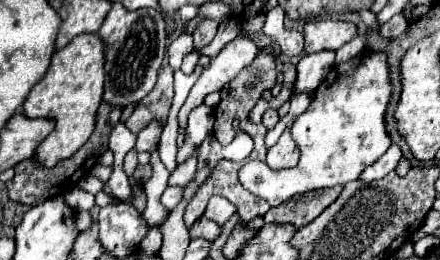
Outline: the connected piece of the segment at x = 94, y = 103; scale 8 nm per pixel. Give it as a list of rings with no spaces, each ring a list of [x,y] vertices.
[[[97,33],[77,35],[67,47],[53,55],[51,69],[23,103],[23,113],[27,117],[49,117],[57,121],[53,133],[49,133],[35,151],[39,163],[53,167],[57,161],[71,157],[87,143],[97,125],[97,109],[103,101],[103,79],[103,39],[99,39]]]

